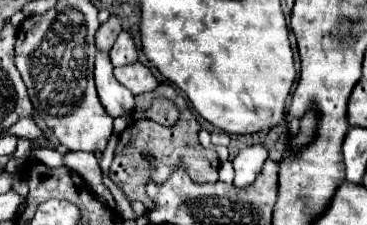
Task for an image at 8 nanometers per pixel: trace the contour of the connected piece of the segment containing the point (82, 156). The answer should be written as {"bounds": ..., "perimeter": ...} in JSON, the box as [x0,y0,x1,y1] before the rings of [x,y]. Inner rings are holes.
{"bounds":[62,151,116,207],"perimeter":[[[68,151],[62,155],[64,157],[64,165],[74,169],[76,173],[82,175],[82,179],[86,181],[86,185],[90,187],[90,191],[108,207],[116,207],[112,193],[108,191],[108,187],[102,183],[102,171],[100,171],[100,163],[94,157],[94,153],[84,153],[84,151]]]}

